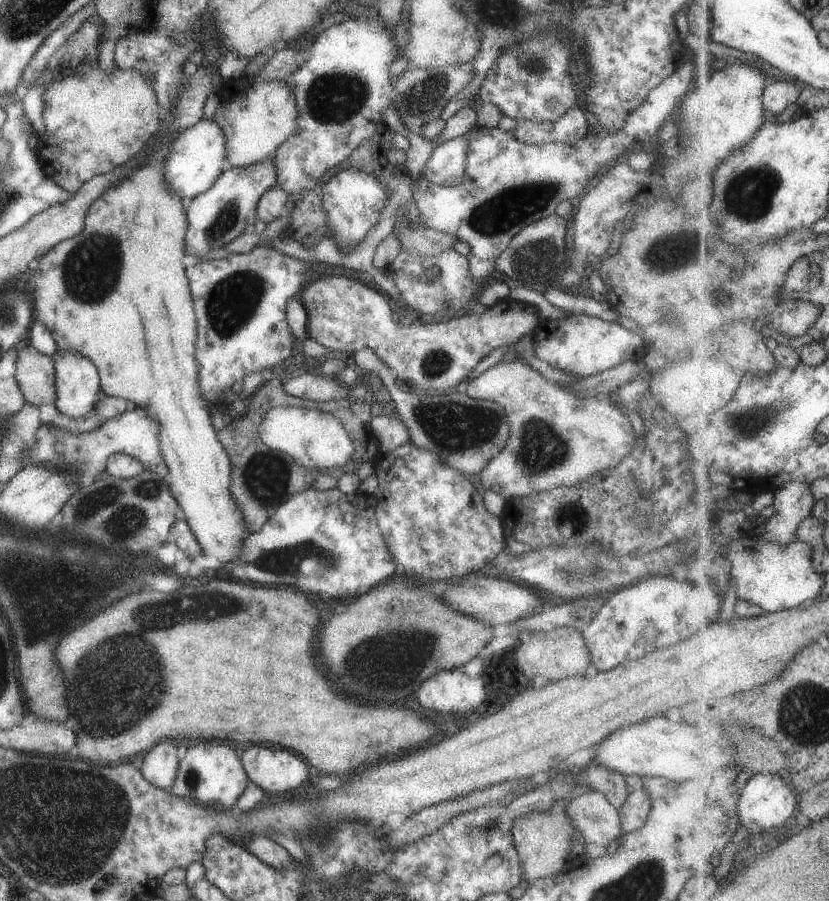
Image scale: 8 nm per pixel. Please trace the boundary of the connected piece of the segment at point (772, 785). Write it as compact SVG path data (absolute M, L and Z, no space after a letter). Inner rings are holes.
M757 773L753 774L741 790L738 811L742 825L749 832L761 834L773 829L791 826L789 822L793 820L793 816L799 807L799 795L791 781L773 773Z

